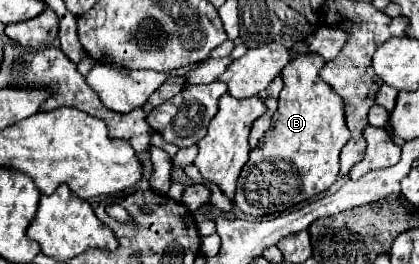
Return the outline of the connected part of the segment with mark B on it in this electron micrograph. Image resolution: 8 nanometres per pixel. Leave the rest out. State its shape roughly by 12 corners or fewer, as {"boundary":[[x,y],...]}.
{"boundary":[[326,61],[284,67],[272,129],[236,183],[252,217],[338,179],[350,139]]}

